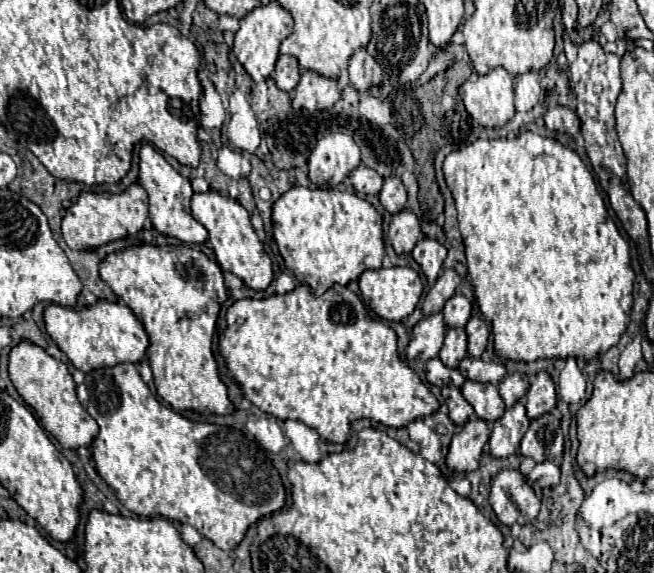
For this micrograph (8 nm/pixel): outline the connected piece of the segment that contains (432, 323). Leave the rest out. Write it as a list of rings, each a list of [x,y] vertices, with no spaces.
[[[430,314],[422,318],[414,330],[412,340],[408,344],[406,356],[410,360],[430,360],[436,358],[446,336],[446,324],[442,314]]]

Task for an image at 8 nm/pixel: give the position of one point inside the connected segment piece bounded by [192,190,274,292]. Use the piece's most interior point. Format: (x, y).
(237, 248)

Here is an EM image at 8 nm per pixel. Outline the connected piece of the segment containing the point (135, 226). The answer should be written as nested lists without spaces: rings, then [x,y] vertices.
[[[132,184],[122,194],[80,194],[62,218],[62,236],[72,250],[94,250],[142,232],[150,220],[148,208],[148,194],[140,184]]]

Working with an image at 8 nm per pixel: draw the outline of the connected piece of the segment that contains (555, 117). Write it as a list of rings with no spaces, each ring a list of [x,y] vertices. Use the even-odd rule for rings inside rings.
[[[568,106],[548,108],[548,112],[544,114],[544,122],[550,132],[566,132],[570,136],[576,136],[580,132],[580,118]]]

